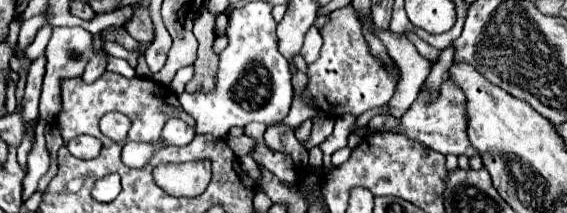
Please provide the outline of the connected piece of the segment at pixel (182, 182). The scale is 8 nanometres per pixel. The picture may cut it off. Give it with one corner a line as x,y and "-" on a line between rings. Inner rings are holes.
210,160
186,164
160,164
154,168
156,184
172,196
196,196
208,186

